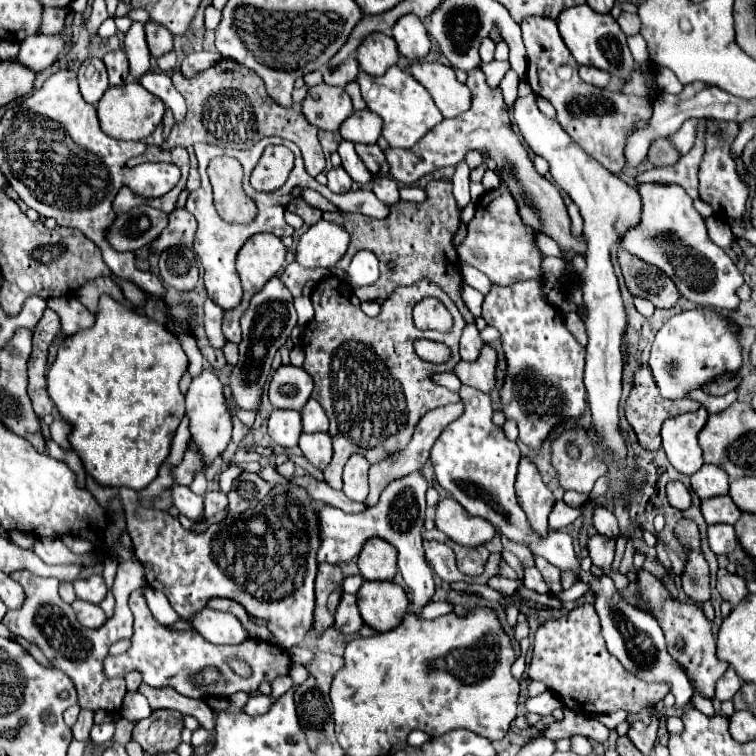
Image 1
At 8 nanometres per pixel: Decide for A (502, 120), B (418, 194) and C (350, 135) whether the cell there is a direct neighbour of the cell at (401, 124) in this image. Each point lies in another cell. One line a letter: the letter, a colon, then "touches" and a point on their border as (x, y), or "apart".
A: touches (418, 140)
B: apart
C: touches (380, 118)

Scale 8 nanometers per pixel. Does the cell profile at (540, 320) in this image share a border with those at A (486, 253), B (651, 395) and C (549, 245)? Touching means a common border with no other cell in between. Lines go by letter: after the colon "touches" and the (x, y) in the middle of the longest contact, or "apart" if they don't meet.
A: touches (516, 282)
B: apart
C: apart

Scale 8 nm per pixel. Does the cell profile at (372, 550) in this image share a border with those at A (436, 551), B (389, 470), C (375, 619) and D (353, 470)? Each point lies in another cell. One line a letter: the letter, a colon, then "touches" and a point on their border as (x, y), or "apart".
A: apart
B: apart
C: touches (378, 580)
D: apart

